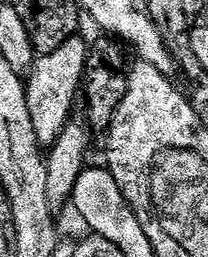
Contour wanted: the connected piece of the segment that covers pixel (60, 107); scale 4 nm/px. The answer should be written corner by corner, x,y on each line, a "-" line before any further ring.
81,38
68,40
58,50
45,52
32,65
26,76
26,102
30,110
30,122
34,122
34,134
42,146
51,146
62,134
63,128
73,119
72,107
78,104
82,92
89,41

